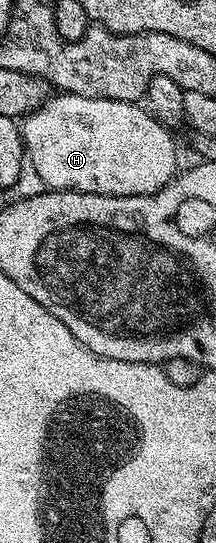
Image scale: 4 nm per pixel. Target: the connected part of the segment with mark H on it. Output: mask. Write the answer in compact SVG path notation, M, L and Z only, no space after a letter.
M58 92L47 98L39 110L33 110L21 119L20 129L29 165L40 172L40 180L44 180L44 184L51 190L75 190L108 196L154 194L167 186L180 170L178 150L170 135L173 133L148 109L132 102Z

